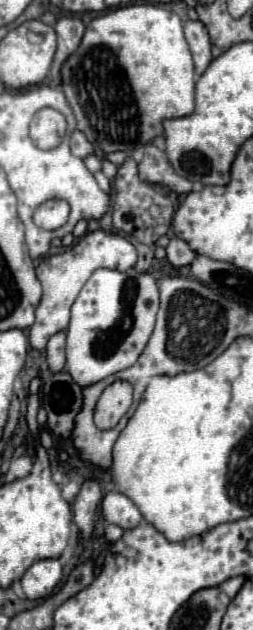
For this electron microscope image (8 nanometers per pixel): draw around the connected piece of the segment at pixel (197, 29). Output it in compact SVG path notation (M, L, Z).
M188 20L184 24L184 34L186 34L186 40L190 44L190 52L194 56L194 64L196 64L196 74L200 76L208 64L212 62L212 54L210 54L210 38L208 38L208 32L206 28L202 26L202 22L192 22Z

